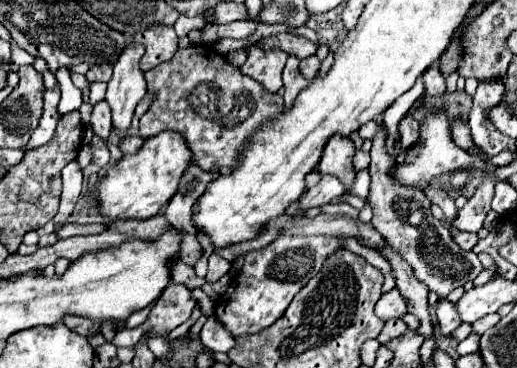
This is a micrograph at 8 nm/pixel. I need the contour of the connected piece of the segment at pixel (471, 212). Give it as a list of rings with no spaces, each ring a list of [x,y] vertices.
[[[484,180],[476,192],[470,196],[468,204],[458,210],[458,216],[454,220],[454,226],[468,232],[478,232],[482,228],[482,222],[490,210],[490,200],[494,196],[494,180]]]

